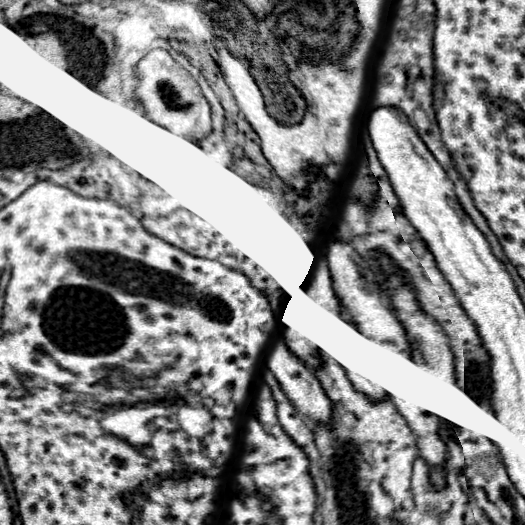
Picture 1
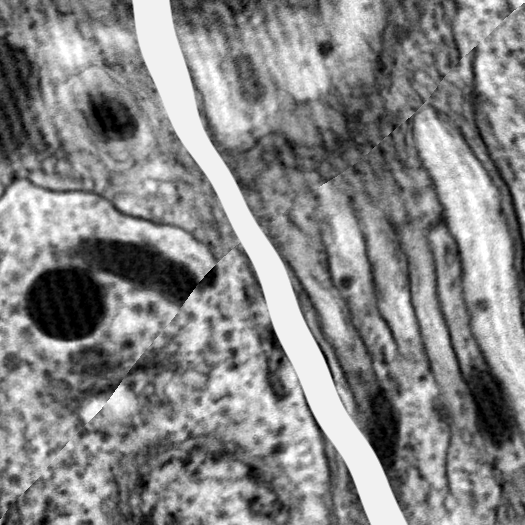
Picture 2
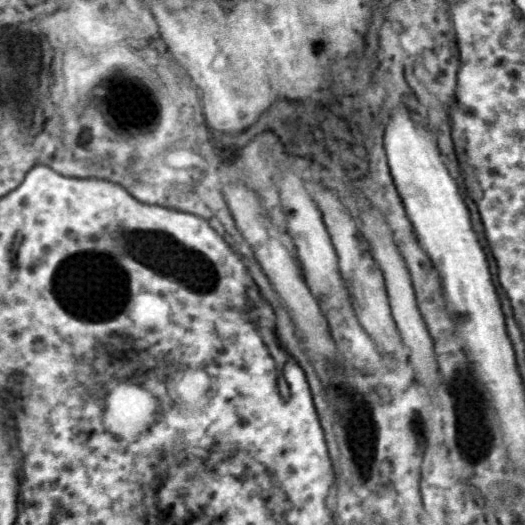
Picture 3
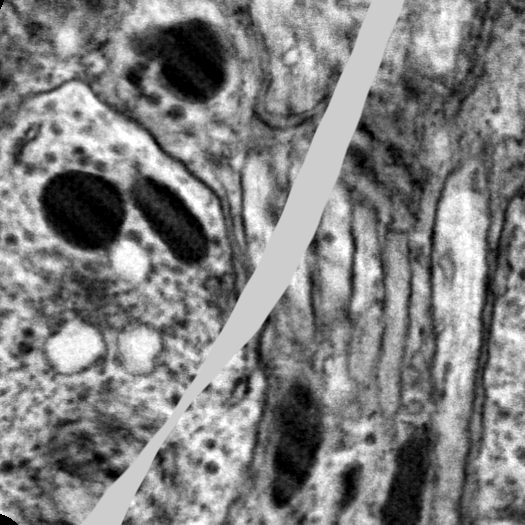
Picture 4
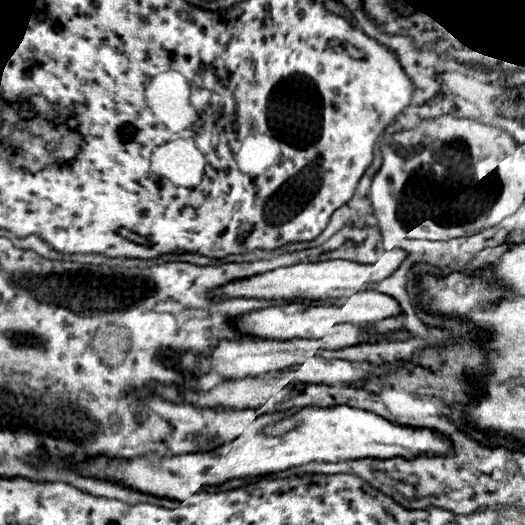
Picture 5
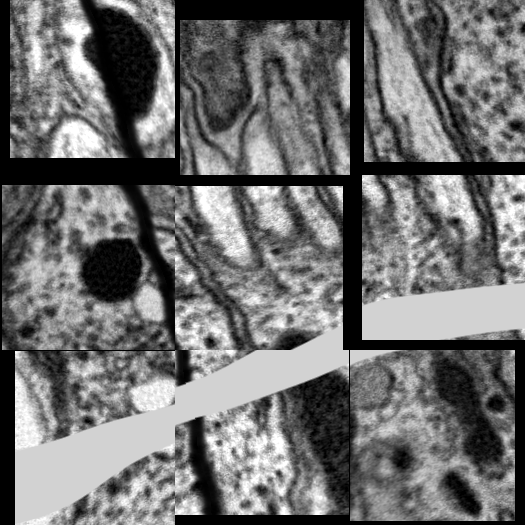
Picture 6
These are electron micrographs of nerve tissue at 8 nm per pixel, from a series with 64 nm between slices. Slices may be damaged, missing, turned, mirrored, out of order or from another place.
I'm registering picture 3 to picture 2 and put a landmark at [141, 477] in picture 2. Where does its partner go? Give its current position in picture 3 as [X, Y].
[157, 475]

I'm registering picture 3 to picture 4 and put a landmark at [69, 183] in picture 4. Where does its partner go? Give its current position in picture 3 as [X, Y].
[72, 265]

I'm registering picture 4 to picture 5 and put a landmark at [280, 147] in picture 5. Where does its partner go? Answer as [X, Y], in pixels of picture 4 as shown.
[121, 232]

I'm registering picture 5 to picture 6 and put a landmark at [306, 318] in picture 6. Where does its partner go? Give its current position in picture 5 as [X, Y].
[172, 306]

